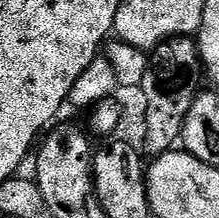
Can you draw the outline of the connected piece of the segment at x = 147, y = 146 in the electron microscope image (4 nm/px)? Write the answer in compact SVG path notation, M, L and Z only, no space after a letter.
M187 36L161 43L151 52L149 70L141 85L148 100L141 148L147 158L153 159L173 150L183 138L185 119L199 94L200 79L202 83L203 63L199 44Z

